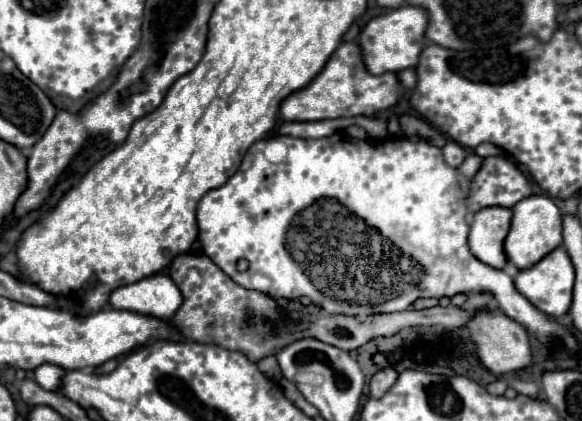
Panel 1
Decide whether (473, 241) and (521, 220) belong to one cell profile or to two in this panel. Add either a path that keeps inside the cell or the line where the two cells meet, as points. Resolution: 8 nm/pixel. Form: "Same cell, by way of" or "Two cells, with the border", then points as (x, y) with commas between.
Two cells, with the border (508, 264), (507, 255), (504, 255), (503, 244), (504, 239), (506, 238), (508, 231), (510, 230), (510, 223), (512, 222), (513, 213), (511, 208)

